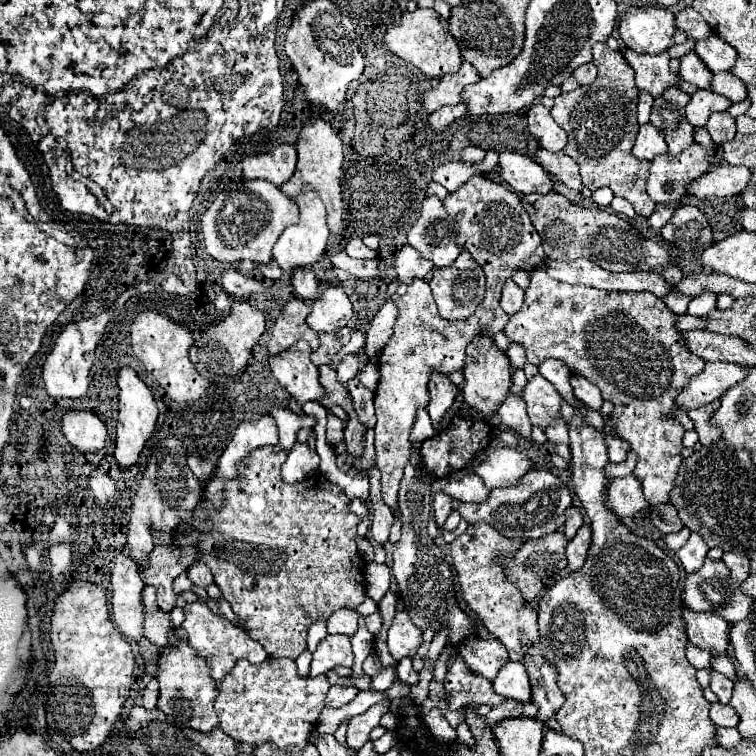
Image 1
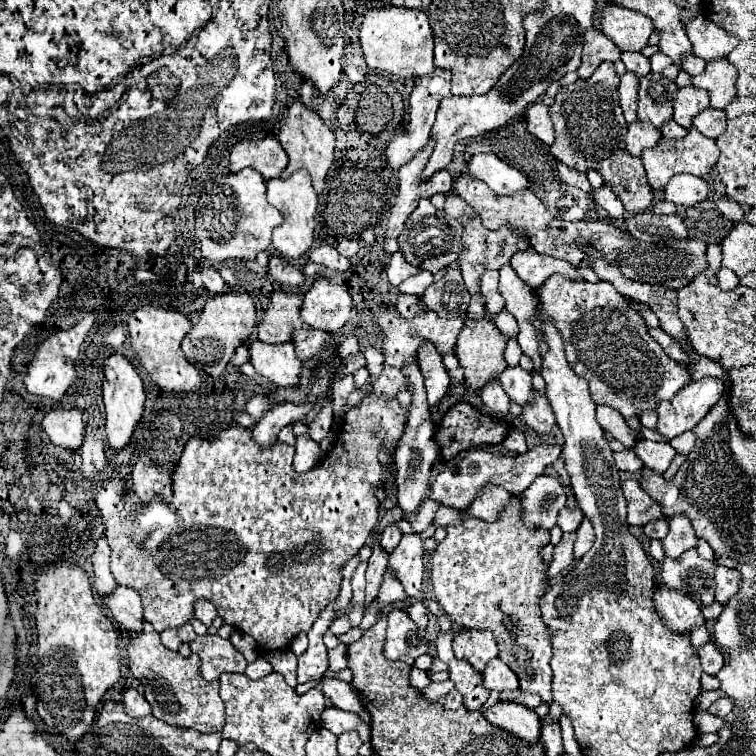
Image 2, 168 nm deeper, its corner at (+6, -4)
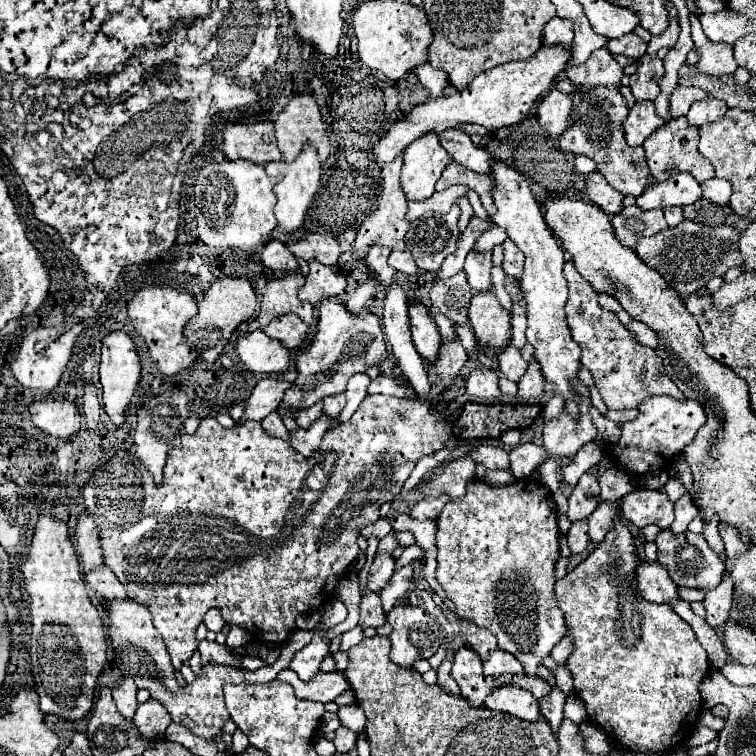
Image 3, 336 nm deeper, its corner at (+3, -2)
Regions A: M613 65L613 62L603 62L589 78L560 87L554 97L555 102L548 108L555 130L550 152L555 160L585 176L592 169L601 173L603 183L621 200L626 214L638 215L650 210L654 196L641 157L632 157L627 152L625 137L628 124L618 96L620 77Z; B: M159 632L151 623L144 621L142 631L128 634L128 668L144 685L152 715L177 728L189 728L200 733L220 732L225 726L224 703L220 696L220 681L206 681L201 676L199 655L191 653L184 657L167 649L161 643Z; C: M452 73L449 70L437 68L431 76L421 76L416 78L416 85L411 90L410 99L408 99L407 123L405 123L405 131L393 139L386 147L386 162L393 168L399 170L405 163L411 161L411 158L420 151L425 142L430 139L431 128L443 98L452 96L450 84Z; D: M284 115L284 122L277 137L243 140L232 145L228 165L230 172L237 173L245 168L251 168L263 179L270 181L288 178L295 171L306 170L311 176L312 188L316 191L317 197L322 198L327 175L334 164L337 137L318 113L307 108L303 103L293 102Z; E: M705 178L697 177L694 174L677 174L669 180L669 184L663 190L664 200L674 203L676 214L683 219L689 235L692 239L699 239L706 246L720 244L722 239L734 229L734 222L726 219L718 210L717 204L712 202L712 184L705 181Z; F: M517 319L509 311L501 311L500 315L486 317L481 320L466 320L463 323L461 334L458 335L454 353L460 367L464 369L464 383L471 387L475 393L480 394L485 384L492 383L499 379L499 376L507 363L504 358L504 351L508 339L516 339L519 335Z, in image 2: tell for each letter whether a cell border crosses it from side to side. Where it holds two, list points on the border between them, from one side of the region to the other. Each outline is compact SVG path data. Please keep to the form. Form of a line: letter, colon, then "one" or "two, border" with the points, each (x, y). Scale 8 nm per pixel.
A: one
B: one
C: one
D: two, border (276, 137), (287, 156), (287, 164), (282, 170), (280, 177)
E: two, border (710, 198), (704, 198), (690, 206), (676, 206)
F: two, border (490, 317), (496, 328), (507, 340)

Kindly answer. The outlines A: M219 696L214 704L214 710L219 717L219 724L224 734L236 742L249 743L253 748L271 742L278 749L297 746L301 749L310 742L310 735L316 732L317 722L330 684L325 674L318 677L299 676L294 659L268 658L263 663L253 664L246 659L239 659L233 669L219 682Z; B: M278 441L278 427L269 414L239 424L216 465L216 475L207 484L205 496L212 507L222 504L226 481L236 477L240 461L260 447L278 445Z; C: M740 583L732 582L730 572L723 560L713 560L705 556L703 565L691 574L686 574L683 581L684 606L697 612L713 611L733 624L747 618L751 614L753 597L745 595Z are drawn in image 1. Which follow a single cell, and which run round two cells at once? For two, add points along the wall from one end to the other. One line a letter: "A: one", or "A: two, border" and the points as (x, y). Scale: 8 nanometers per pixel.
A: one
B: one
C: one

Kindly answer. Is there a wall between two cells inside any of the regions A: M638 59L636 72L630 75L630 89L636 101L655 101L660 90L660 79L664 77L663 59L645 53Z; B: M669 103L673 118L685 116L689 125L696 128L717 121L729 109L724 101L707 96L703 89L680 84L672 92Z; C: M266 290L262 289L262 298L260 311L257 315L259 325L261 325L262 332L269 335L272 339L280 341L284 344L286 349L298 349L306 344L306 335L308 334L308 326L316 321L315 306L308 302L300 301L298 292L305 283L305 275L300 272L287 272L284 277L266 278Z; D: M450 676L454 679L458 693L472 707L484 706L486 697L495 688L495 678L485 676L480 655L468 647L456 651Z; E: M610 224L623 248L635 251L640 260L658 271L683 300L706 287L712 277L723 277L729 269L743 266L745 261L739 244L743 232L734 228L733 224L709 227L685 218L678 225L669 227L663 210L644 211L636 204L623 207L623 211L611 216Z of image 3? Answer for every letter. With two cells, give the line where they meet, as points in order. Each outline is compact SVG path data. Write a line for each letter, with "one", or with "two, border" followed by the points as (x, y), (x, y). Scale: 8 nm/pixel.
A: one
B: two, border (707, 96), (697, 100), (687, 110), (686, 115)
C: two, border (308, 325), (294, 312), (285, 312), (262, 327)
D: one
E: two, border (669, 228), (649, 236), (643, 236), (636, 242), (635, 250)

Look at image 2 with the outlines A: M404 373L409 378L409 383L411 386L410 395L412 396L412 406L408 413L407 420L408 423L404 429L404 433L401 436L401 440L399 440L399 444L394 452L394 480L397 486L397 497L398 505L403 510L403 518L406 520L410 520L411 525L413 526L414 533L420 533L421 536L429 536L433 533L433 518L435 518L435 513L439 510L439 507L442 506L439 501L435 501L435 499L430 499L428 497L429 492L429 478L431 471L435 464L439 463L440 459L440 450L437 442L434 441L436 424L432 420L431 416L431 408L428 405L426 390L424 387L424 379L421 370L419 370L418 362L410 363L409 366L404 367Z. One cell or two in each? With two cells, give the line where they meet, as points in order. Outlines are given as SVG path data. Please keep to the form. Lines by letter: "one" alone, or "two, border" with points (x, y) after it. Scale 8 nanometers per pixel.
A: two, border (427, 495), (419, 507), (410, 519)

